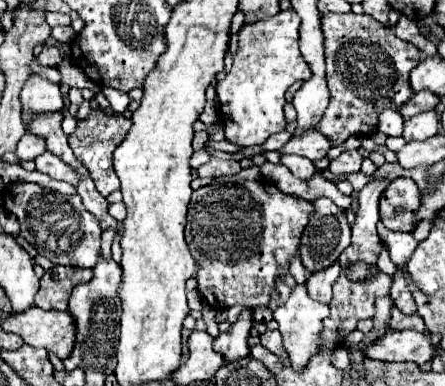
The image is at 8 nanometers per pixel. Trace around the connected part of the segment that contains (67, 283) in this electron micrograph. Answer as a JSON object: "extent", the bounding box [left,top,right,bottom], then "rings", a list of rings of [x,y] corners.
{"extent":[34,265,92,309],"rings":[[[54,265],[48,269],[40,279],[40,289],[34,297],[34,305],[44,309],[68,309],[68,299],[74,285],[88,281],[92,269],[78,269],[78,267],[64,267]]]}

